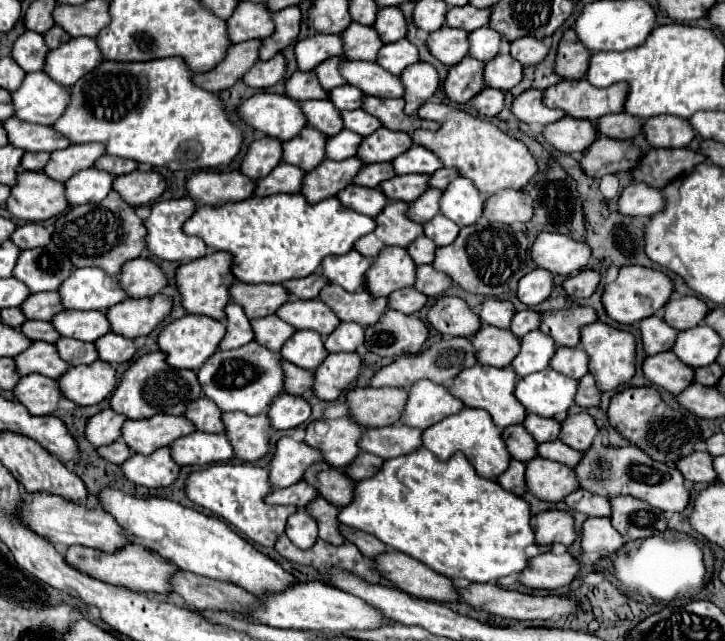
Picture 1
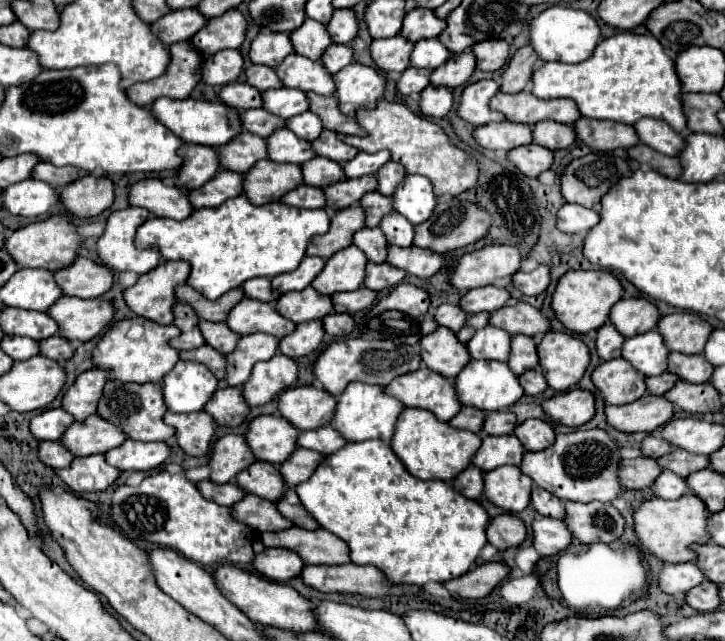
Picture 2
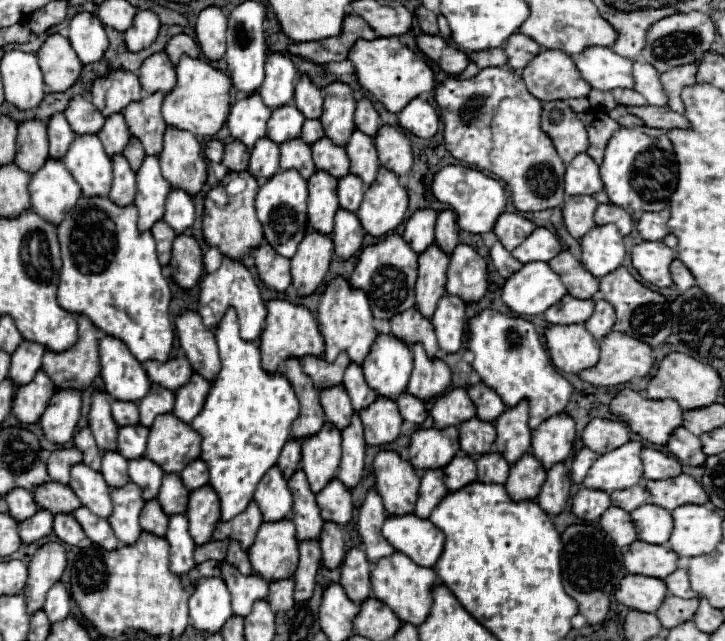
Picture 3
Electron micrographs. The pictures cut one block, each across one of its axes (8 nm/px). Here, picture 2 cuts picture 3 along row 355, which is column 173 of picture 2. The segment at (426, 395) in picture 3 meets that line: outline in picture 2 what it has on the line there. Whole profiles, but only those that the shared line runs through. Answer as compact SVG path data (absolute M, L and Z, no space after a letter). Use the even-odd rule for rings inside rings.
M166 412L164 422L176 428L178 444L186 454L190 454L190 456L208 454L214 432L216 432L214 418L208 412L192 412L192 414Z

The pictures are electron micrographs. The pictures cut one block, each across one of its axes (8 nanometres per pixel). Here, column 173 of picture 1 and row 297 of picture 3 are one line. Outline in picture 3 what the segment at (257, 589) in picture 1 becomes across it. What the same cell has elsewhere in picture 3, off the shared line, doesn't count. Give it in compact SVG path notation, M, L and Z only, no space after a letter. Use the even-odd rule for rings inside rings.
M530 262L506 280L502 302L520 316L538 316L560 302L564 294L566 288L560 276L546 262Z

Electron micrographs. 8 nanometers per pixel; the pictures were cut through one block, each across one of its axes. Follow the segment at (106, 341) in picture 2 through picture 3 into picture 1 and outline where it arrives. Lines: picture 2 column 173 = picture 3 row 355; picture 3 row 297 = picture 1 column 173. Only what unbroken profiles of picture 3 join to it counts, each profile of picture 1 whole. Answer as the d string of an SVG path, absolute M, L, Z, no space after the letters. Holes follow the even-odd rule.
M186 314L180 320L170 322L158 336L158 346L164 350L168 356L168 364L174 368L190 368L198 370L202 364L218 350L218 344L222 342L226 334L226 324L212 320L210 316L196 316L196 314Z

